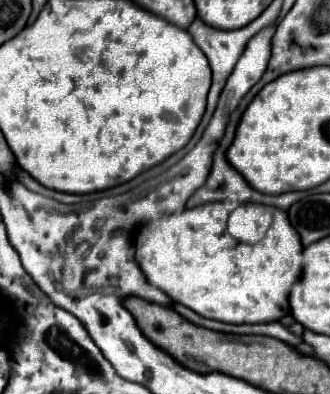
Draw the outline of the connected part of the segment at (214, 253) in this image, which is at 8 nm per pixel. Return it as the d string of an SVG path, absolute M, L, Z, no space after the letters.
M208 203L206 207L184 209L170 217L162 215L160 219L154 219L148 227L144 227L144 231L140 231L140 239L136 239L140 269L144 271L148 283L162 289L166 295L172 297L172 301L184 303L206 319L236 325L278 321L290 313L288 297L294 283L298 283L296 279L300 279L302 273L304 245L300 243L300 235L288 223L288 213L284 209L270 207L274 221L266 231L264 239L254 245L240 243L226 229L226 221L232 211L234 203Z

